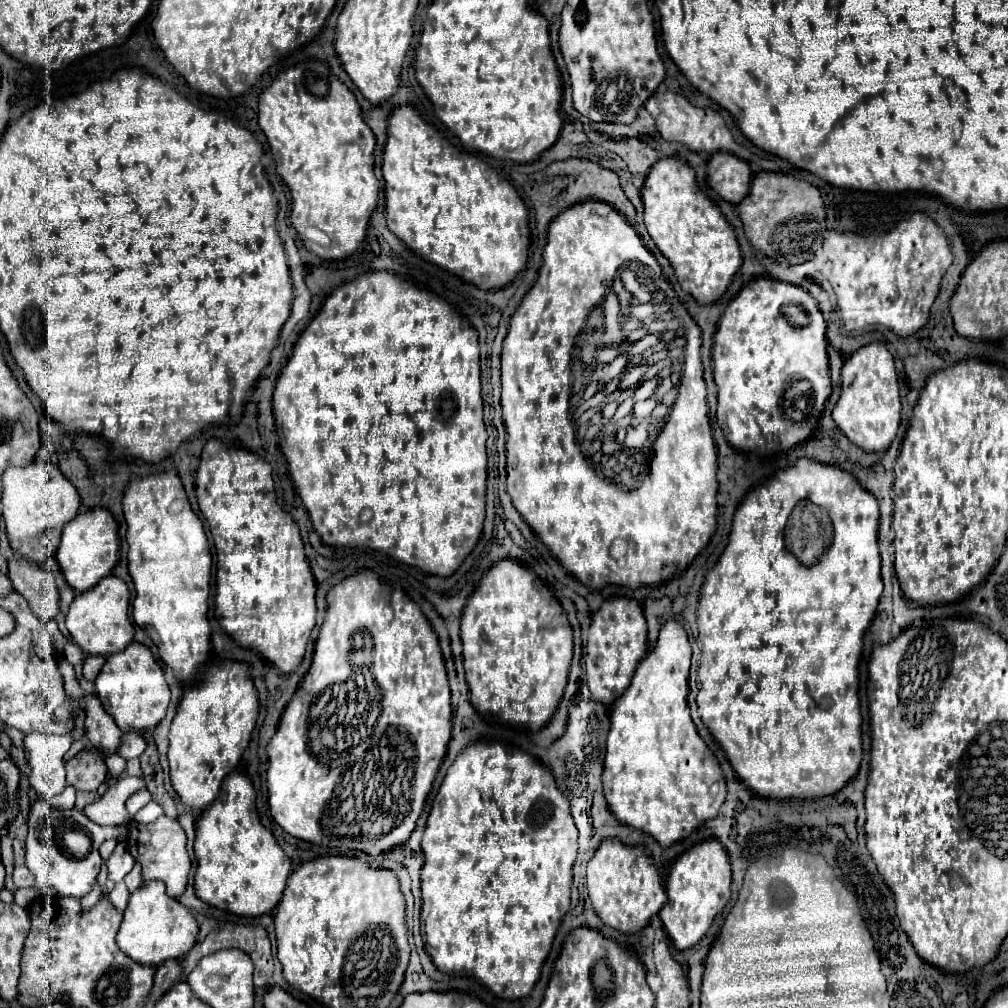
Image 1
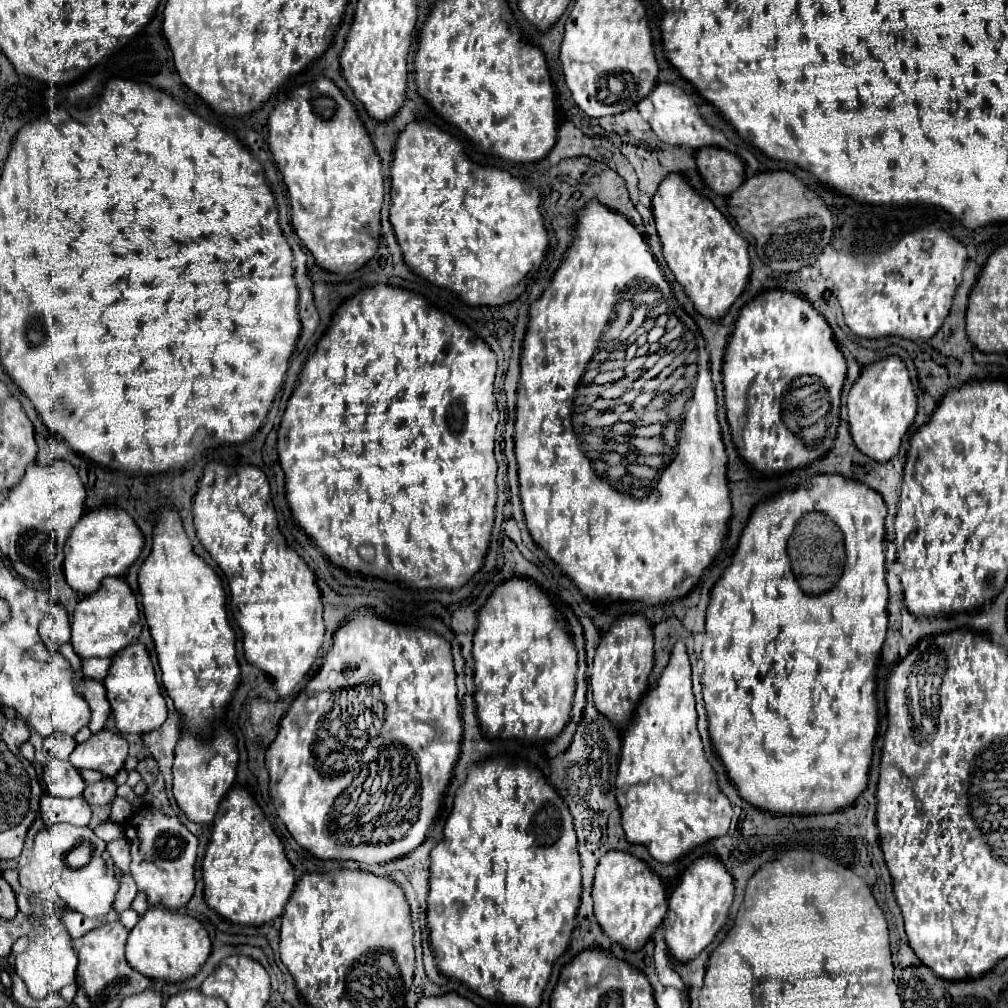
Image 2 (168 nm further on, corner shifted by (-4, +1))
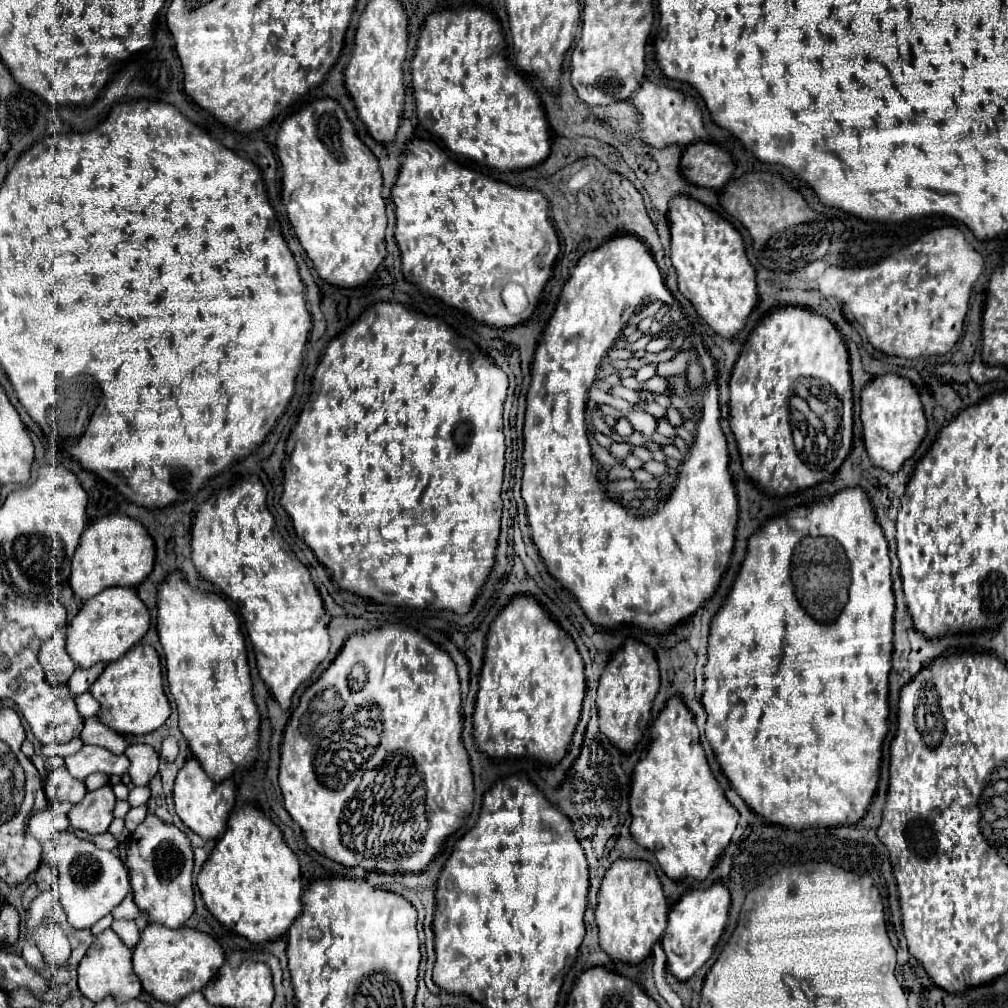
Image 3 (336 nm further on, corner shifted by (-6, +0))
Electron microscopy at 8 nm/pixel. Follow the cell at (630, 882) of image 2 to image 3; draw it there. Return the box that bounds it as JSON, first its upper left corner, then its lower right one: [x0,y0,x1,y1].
[596,860,668,964]

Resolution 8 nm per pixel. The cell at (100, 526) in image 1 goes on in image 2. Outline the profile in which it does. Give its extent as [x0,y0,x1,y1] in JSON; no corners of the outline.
[64,507,142,593]

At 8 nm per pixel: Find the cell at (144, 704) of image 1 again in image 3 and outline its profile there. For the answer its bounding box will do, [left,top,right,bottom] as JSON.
[90,644,170,736]

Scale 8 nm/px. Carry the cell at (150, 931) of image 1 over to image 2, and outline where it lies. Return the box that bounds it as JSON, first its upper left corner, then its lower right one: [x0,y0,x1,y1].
[126,903,210,983]

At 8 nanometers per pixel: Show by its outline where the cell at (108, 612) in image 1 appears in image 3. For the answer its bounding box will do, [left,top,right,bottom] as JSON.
[66,586,150,668]

